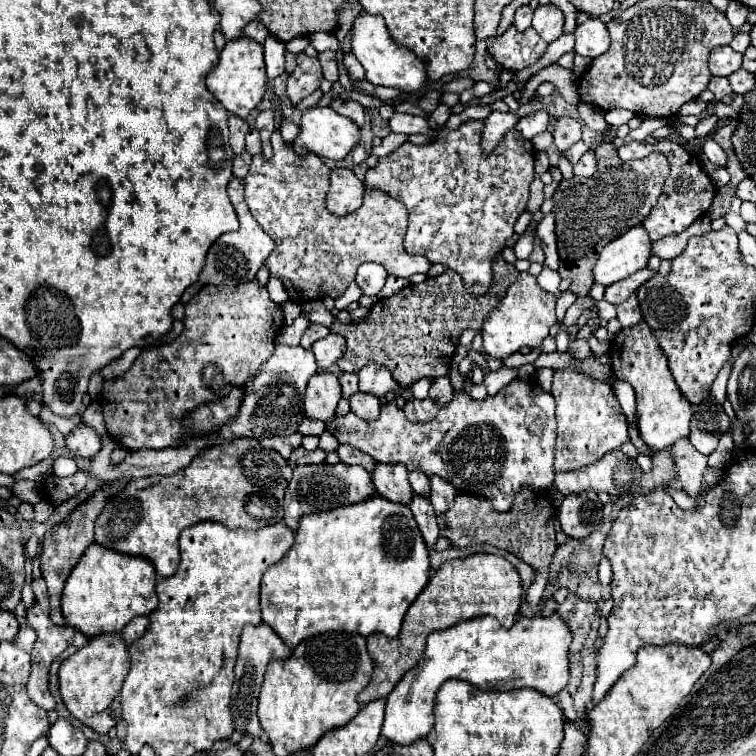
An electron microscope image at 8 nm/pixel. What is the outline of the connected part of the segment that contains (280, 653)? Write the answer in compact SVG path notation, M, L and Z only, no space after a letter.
M247 624L243 628L241 642L239 642L239 656L237 656L237 664L235 664L233 696L231 696L231 714L233 714L237 732L251 734L251 736L261 734L261 726L259 726L259 718L257 718L257 698L259 698L259 690L263 684L265 668L271 660L285 660L289 656L291 656L291 648L287 648L287 644L277 636L277 632L271 626Z

